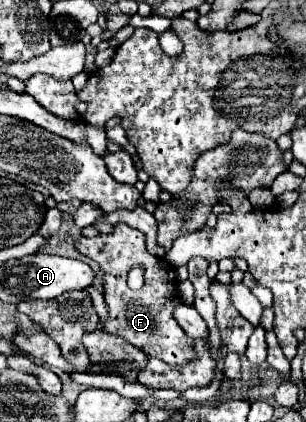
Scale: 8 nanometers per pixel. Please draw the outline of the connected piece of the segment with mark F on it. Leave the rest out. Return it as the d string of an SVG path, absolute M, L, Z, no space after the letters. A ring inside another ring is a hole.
M117 223L111 233L99 233L91 239L81 237L75 243L75 249L91 261L97 261L103 269L103 293L105 305L109 309L109 317L103 323L105 333L117 335L137 349L145 351L147 355L157 357L169 365L183 365L195 359L195 341L185 335L185 331L173 317L173 309L183 303L177 287L179 281L175 267L147 251L145 235L141 231L131 229L125 223ZM135 265L143 267L145 277L145 283L139 291L131 291L127 287L127 273Z

